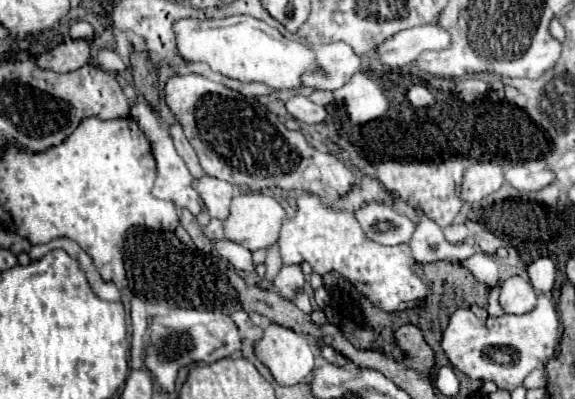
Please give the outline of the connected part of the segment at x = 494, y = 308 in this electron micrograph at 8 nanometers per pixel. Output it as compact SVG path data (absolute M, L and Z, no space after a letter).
M494 287L494 289L490 289L490 301L488 301L488 315L490 317L498 317L498 315L502 315L504 311L502 311L502 307L500 307L500 303L498 303L498 289Z

